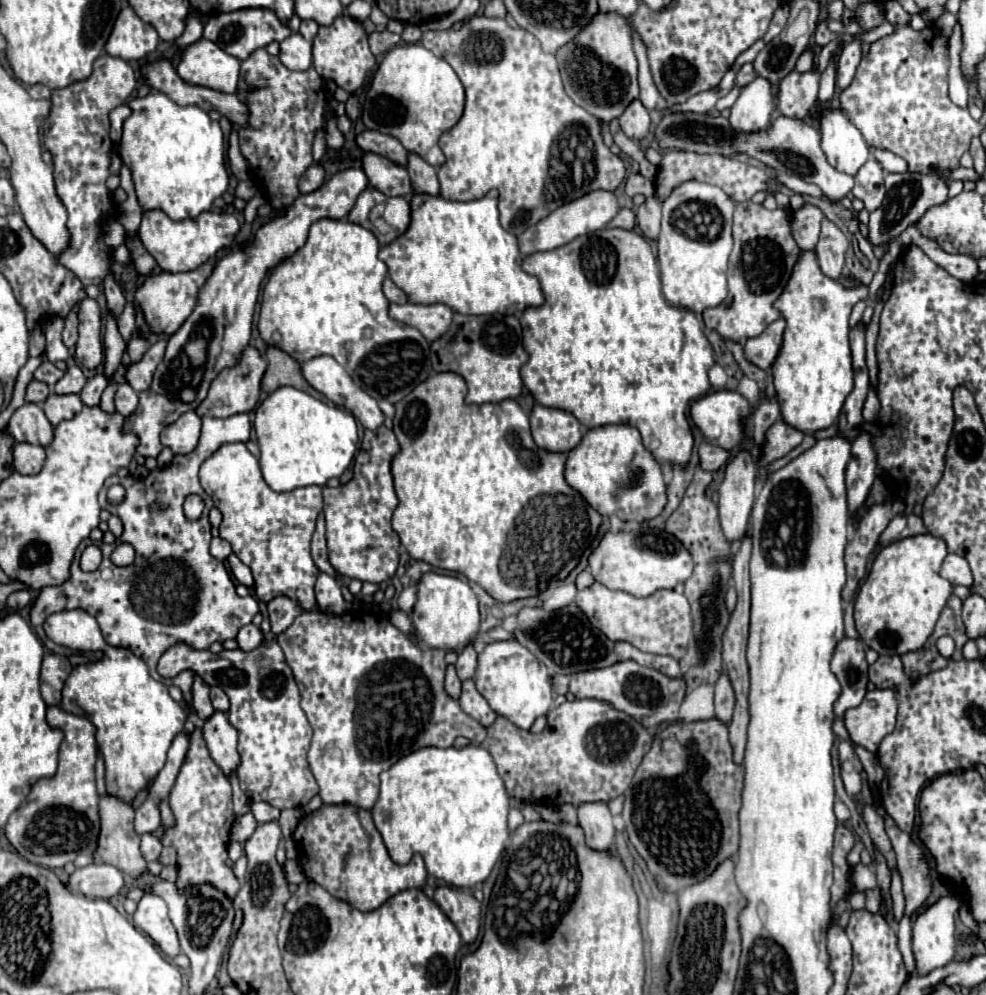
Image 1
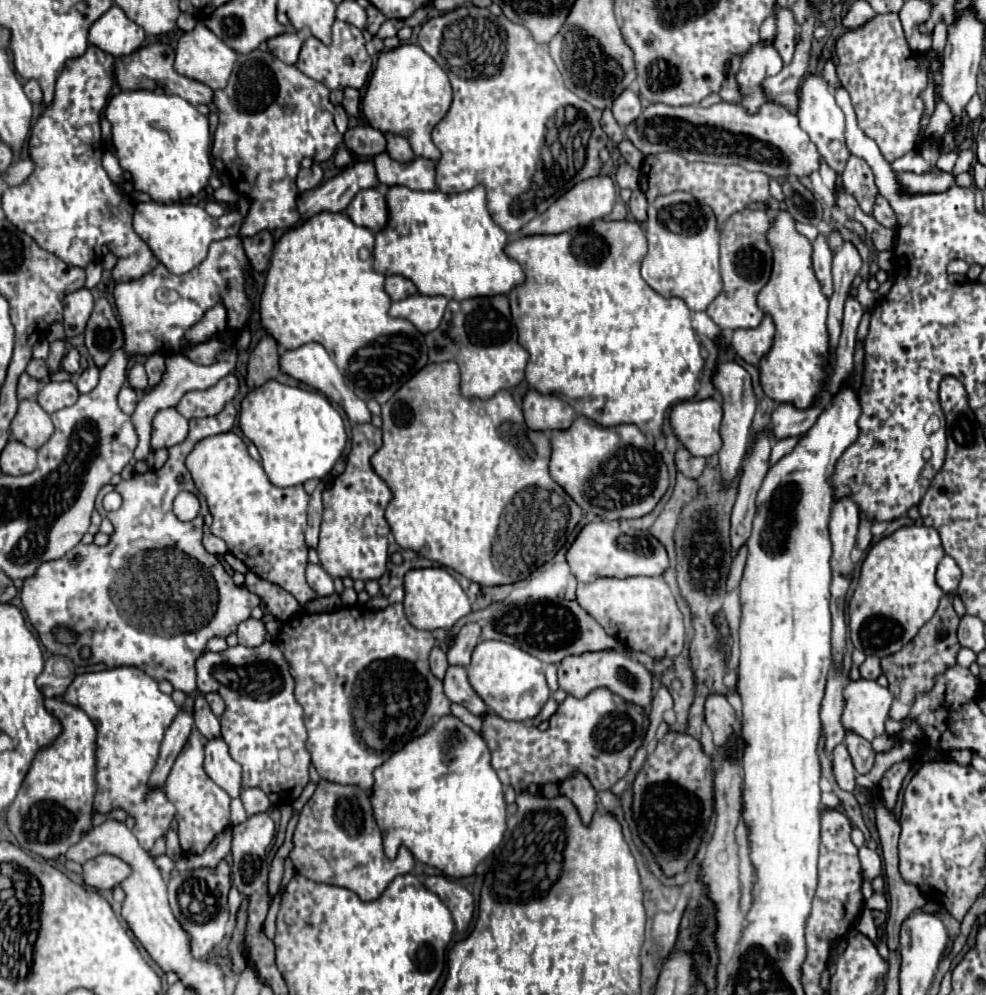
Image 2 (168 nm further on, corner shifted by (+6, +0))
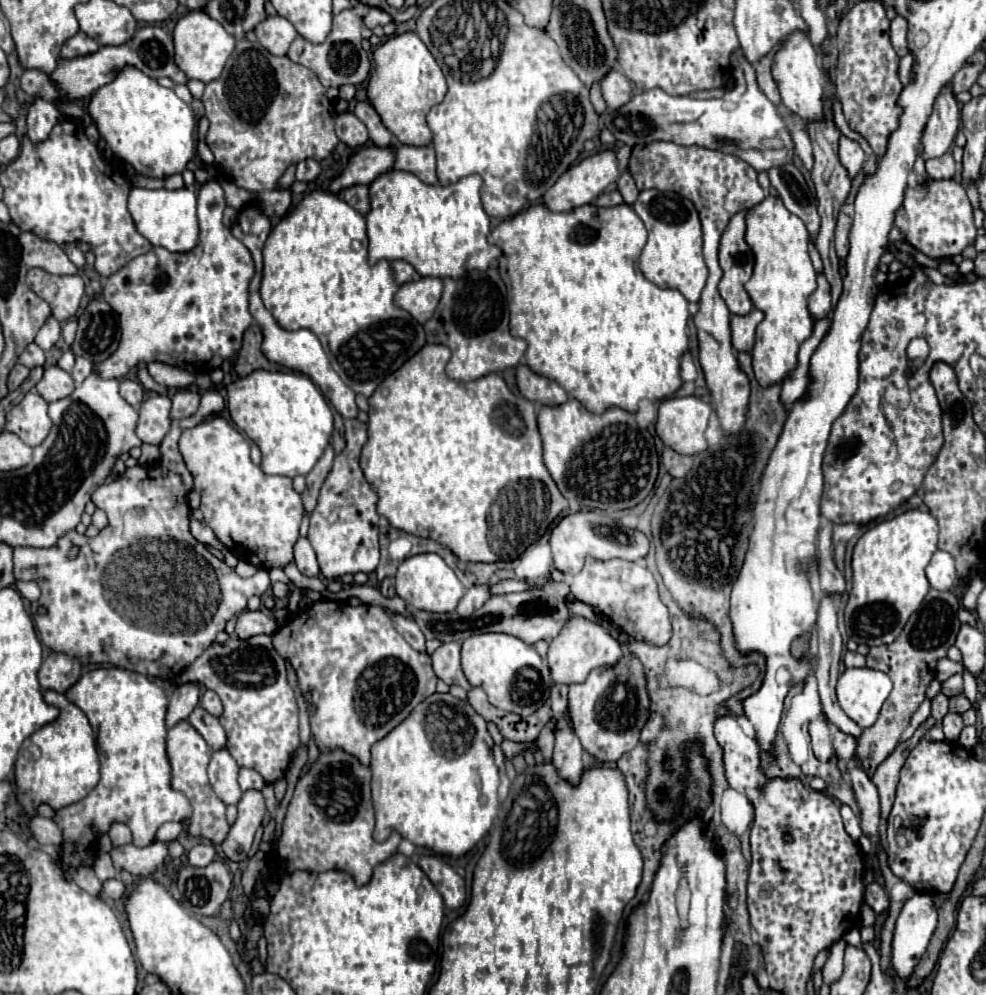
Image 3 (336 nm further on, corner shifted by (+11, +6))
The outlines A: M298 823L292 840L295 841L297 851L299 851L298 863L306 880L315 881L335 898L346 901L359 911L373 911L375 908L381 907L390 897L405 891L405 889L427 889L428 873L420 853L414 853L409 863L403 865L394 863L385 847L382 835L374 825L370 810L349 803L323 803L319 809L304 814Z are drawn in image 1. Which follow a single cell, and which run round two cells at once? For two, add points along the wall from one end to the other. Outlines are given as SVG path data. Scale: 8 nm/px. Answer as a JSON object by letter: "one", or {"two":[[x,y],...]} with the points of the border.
{"A":"one"}

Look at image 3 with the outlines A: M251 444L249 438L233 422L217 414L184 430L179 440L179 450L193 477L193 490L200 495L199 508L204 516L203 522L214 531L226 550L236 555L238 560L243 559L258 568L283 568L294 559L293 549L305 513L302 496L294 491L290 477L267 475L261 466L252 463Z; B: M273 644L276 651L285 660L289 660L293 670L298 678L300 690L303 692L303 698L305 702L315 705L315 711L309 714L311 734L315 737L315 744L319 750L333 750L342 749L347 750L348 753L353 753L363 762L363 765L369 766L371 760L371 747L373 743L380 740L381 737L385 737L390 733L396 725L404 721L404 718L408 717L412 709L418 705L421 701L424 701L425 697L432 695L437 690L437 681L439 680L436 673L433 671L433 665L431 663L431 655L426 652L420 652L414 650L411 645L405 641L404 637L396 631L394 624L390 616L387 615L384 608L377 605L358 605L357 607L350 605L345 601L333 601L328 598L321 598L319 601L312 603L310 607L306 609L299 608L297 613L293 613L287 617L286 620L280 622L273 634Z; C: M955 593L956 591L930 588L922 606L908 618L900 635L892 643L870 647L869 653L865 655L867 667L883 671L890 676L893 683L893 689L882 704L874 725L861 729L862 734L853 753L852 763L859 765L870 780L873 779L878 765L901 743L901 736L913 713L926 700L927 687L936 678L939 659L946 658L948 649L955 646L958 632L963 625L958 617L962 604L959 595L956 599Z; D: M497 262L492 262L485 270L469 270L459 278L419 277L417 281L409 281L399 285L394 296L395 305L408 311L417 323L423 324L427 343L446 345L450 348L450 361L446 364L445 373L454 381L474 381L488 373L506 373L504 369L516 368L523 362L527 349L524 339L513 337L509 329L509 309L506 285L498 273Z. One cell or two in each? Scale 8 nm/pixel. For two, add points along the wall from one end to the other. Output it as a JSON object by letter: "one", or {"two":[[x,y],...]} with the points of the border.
{"A":"one","B":"one","C":"one","D":{"two":[[443,280],[439,301],[431,317],[423,324]]}}

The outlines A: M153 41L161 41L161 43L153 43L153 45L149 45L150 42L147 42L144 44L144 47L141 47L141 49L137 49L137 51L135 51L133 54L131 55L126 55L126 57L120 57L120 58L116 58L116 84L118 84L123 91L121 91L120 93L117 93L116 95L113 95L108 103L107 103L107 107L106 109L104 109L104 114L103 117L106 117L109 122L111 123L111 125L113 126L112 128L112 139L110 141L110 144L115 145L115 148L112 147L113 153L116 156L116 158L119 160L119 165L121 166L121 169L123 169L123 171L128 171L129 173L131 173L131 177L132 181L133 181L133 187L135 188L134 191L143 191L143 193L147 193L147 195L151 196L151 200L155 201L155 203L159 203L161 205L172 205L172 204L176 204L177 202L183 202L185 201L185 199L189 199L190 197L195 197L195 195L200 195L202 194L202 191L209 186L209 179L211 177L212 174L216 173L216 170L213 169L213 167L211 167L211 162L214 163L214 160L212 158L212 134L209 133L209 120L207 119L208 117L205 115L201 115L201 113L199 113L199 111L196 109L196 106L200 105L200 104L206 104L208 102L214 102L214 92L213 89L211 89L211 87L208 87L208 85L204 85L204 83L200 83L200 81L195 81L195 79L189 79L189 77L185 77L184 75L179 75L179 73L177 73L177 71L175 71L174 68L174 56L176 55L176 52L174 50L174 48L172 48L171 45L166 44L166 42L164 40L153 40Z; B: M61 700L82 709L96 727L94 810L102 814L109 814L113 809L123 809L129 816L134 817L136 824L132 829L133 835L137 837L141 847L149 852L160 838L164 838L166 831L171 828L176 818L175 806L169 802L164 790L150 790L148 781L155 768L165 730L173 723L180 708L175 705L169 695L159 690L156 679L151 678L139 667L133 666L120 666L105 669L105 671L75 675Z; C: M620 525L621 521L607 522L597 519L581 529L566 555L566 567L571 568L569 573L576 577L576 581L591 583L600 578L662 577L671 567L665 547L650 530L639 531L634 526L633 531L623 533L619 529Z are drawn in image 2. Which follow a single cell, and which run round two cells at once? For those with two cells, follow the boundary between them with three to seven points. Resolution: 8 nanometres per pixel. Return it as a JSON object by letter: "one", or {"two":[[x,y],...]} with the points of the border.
{"A":{"two":[[123,90],[161,90],[166,94],[176,94],[195,106]]},"B":"one","C":"one"}

